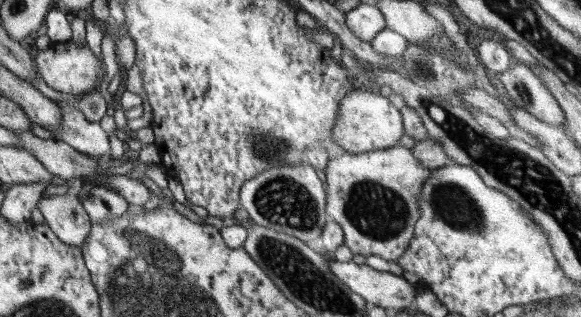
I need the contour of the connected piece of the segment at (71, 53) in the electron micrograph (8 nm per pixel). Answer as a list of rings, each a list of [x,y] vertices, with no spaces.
[[[71,41],[69,43],[49,43],[47,49],[37,51],[33,61],[37,67],[37,77],[41,77],[41,81],[47,83],[47,87],[61,91],[61,93],[79,95],[79,97],[97,89],[97,85],[101,83],[101,75],[105,73],[105,69],[101,69],[101,63],[95,59],[87,43],[81,47],[75,47]]]

